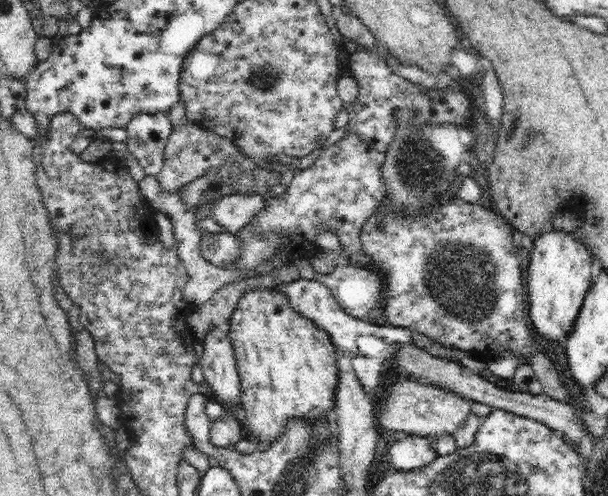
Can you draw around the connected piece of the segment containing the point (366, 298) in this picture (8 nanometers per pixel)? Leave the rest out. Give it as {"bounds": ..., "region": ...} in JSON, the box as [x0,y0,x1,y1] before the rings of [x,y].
{"bounds":[319,262,383,320],"region":[[[344,262],[321,278],[319,281],[331,290],[340,306],[361,319],[368,320],[371,309],[383,298],[382,278],[376,270],[354,271],[352,265]]]}

